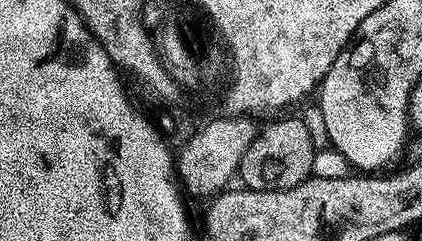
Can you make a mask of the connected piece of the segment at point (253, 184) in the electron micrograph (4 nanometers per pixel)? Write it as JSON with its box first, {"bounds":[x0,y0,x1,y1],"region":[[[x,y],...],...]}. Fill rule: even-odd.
{"bounds":[237,116,316,190],"region":[[[278,116],[266,127],[259,129],[251,142],[251,147],[244,153],[242,163],[239,164],[237,173],[242,178],[241,185],[248,190],[283,190],[292,188],[303,182],[305,178],[313,175],[313,158],[316,151],[312,144],[312,136],[308,136],[305,117],[286,118],[290,116]]]}

